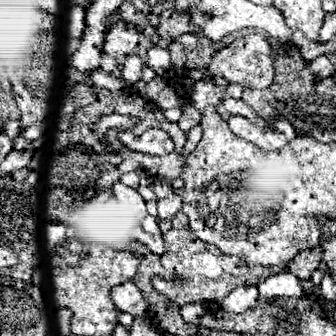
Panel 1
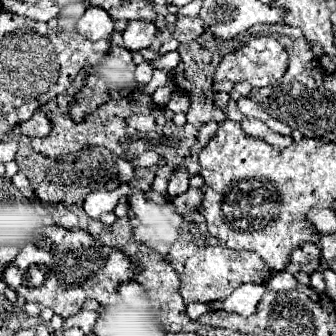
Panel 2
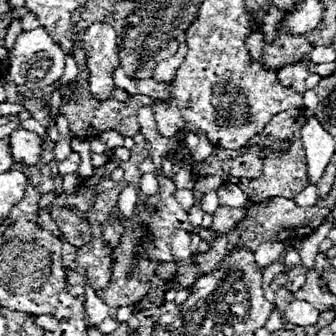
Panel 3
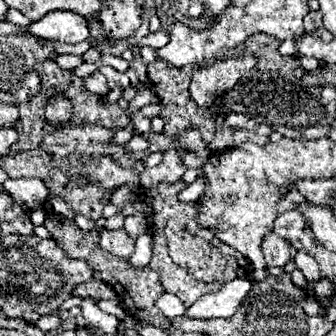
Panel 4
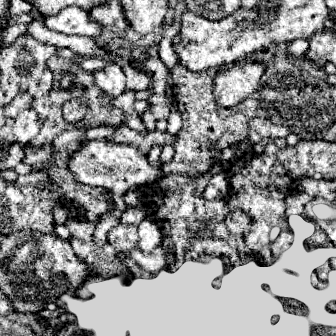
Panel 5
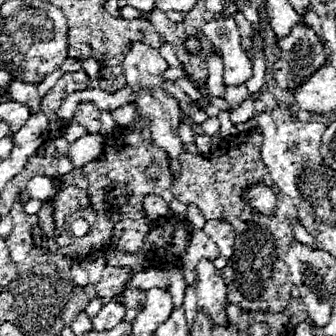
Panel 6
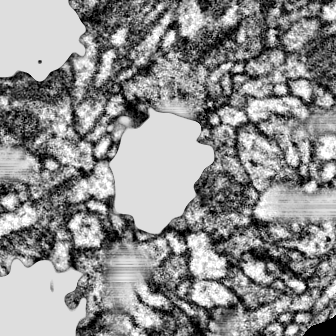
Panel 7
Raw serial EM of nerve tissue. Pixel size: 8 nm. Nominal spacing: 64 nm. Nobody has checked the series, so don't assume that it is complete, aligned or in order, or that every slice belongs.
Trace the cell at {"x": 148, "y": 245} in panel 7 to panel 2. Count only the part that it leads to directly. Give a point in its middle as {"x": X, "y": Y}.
{"x": 145, "y": 235}

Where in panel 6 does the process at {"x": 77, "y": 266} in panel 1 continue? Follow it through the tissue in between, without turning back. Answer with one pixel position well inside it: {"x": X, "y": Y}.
{"x": 25, "y": 44}

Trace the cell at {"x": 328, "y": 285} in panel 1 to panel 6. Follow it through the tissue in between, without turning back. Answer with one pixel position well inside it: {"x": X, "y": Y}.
{"x": 111, "y": 313}

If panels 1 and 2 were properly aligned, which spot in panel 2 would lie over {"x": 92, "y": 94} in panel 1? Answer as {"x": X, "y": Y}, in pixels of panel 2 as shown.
{"x": 111, "y": 95}

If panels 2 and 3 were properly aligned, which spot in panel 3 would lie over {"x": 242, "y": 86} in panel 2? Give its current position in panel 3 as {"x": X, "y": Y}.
{"x": 116, "y": 71}

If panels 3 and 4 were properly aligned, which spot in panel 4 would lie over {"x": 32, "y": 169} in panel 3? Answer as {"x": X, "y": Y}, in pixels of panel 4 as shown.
{"x": 100, "y": 42}

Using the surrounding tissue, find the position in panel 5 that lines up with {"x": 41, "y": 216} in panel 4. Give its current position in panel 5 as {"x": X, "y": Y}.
{"x": 58, "y": 212}

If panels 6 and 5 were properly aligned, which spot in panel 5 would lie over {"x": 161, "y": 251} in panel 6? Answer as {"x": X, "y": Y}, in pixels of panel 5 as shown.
{"x": 266, "y": 192}

